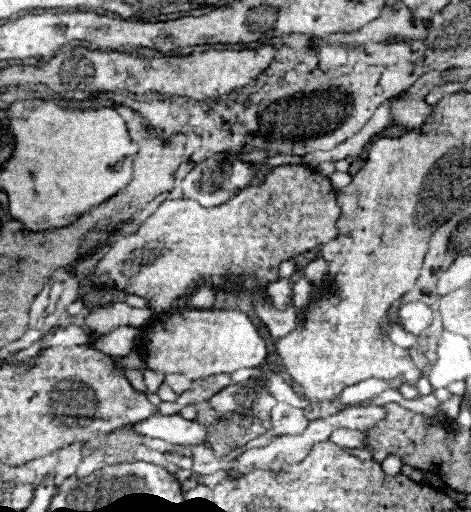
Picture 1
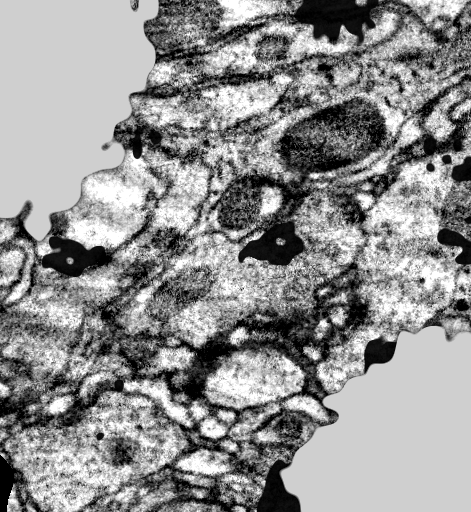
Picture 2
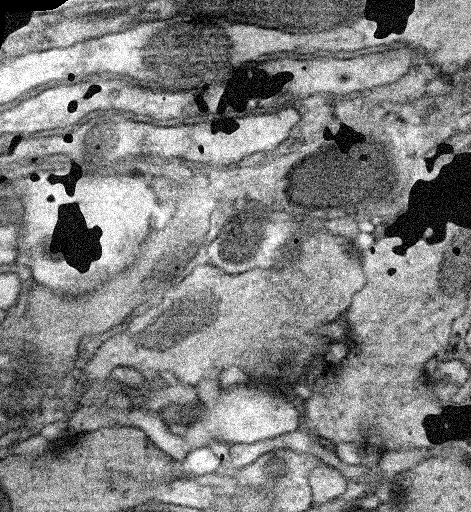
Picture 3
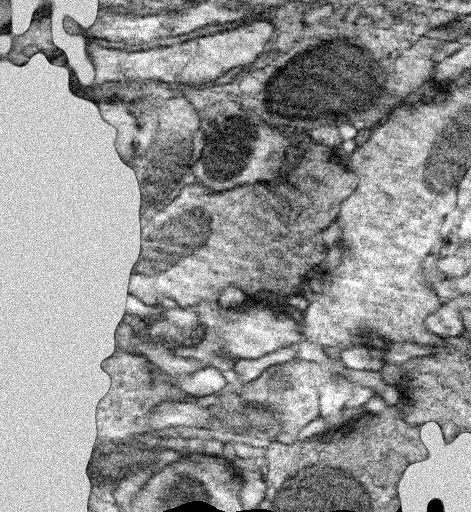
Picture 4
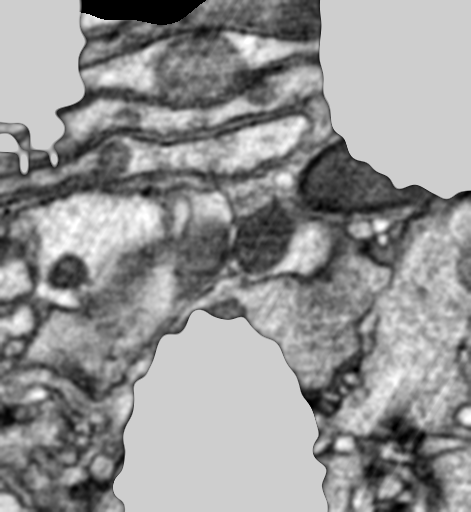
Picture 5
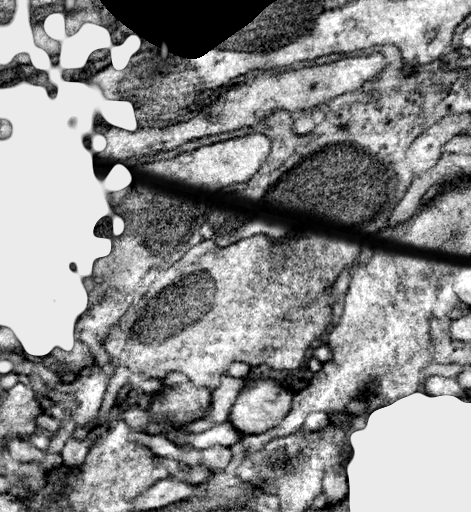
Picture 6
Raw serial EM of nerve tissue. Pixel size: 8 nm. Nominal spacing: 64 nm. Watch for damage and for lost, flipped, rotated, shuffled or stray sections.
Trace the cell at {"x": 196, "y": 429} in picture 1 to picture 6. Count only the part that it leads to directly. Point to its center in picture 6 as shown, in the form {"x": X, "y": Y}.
{"x": 160, "y": 494}

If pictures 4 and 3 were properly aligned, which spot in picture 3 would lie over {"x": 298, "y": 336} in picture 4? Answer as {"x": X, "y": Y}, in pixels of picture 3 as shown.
{"x": 296, "y": 425}

